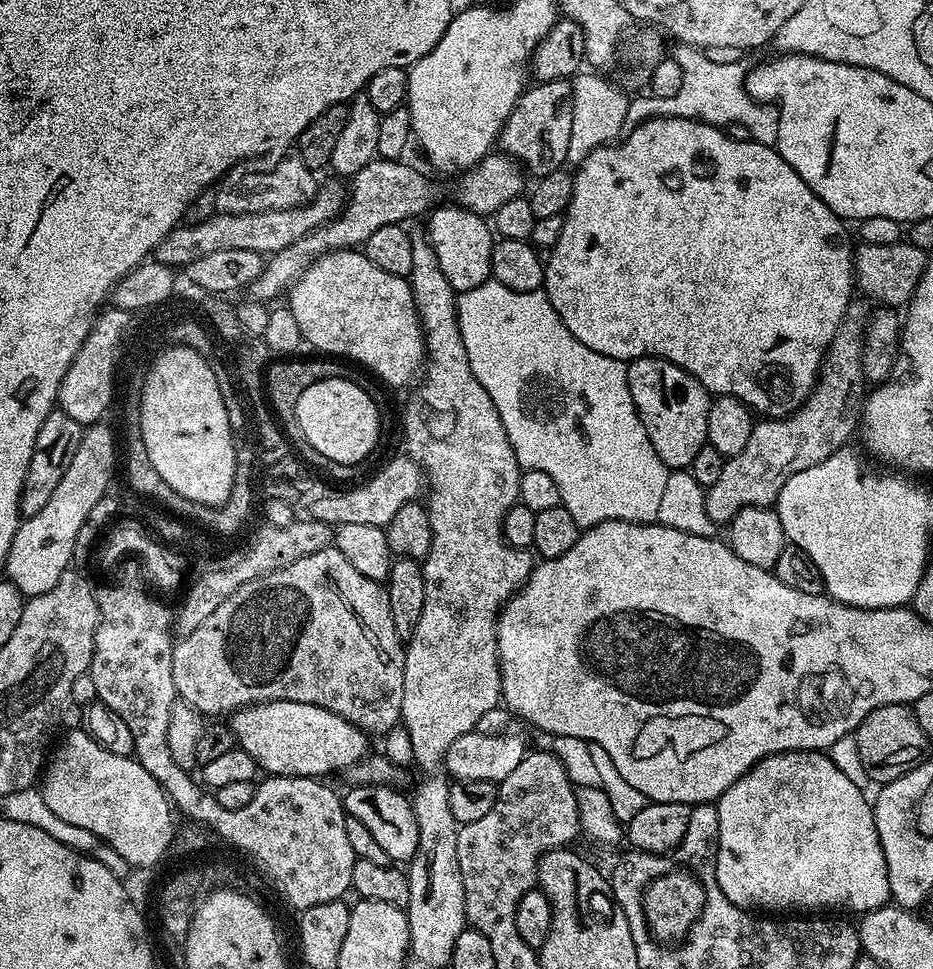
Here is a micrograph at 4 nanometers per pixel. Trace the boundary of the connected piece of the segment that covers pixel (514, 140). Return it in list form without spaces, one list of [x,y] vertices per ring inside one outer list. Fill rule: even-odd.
[[[545,80],[525,87],[518,98],[510,118],[500,132],[499,147],[524,165],[533,177],[545,176],[555,168],[564,168],[567,146],[570,143],[570,126],[573,125],[572,81]]]

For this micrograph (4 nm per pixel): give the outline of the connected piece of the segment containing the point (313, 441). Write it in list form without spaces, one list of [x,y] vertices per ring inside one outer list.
[[[326,378],[306,386],[297,404],[298,426],[306,442],[334,463],[358,466],[369,459],[380,440],[382,417],[369,394],[346,378]]]

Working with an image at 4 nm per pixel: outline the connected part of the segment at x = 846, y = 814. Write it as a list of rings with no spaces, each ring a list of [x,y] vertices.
[[[779,752],[758,761],[747,775],[738,778],[730,790],[721,794],[715,801],[718,810],[719,833],[717,850],[717,885],[734,902],[734,906],[745,910],[755,910],[760,914],[808,914],[811,908],[845,908],[848,912],[863,914],[876,908],[885,907],[893,899],[890,881],[887,878],[886,858],[879,844],[878,830],[875,828],[873,805],[864,797],[865,793],[838,766],[834,766],[831,755],[819,752]]]

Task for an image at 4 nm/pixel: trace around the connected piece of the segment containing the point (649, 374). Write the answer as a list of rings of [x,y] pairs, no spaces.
[[[644,356],[640,360],[631,361],[628,364],[628,381],[636,413],[640,416],[642,426],[646,426],[646,434],[650,438],[658,458],[662,458],[662,462],[669,470],[687,469],[694,462],[694,454],[698,454],[698,450],[702,450],[702,446],[708,438],[706,418],[708,417],[710,394],[689,372],[674,366],[668,360],[661,360],[658,356]]]

